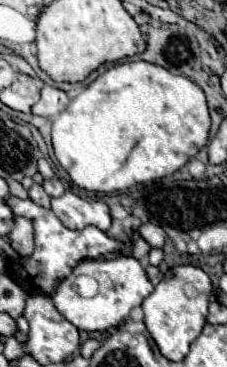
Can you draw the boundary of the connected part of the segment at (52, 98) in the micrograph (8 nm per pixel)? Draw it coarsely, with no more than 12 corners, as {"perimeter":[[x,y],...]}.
{"perimeter":[[44,86],[32,106],[36,116],[52,118],[68,106],[64,90]]}

